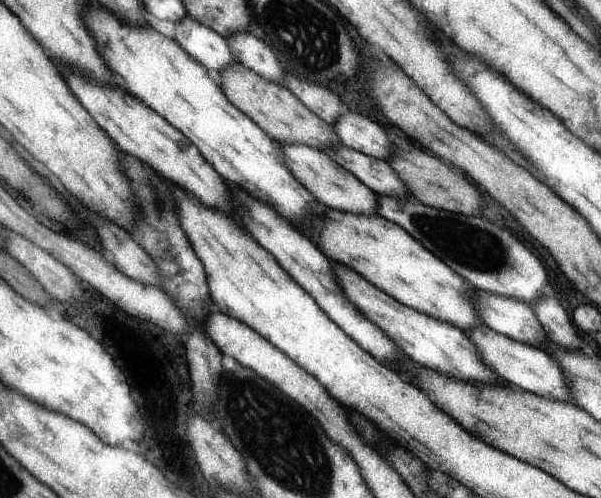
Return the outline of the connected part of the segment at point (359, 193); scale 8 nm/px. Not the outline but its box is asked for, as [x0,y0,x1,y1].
[276,141,379,213]

